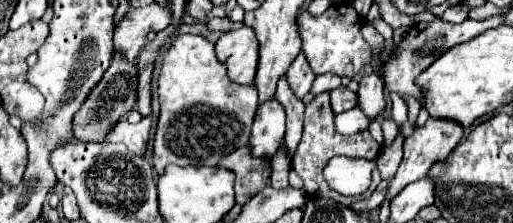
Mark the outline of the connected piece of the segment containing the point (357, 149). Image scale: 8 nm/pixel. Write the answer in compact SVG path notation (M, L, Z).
M328 92L324 94L318 94L308 106L306 106L306 114L304 114L304 136L300 140L300 146L298 146L298 152L296 156L292 158L292 168L300 174L300 178L304 180L304 190L308 192L308 196L324 196L324 198L332 198L340 204L346 204L350 206L354 202L354 198L344 198L342 194L334 192L324 176L322 176L322 170L326 166L326 162L332 158L332 156L358 156L358 158L366 158L366 160L374 160L376 154L380 150L380 144L370 136L368 130L364 132L356 132L352 136L342 136L336 126L334 126L334 112L330 108L330 96Z

